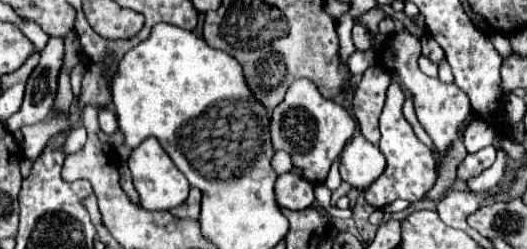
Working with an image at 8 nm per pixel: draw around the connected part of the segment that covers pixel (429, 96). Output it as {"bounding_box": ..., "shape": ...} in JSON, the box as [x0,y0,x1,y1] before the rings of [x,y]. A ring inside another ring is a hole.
{"bounding_box":[380,29,472,153],"shape":[[[400,29],[400,31],[394,31],[394,34],[390,36],[386,40],[386,48],[381,56],[380,65],[394,71],[400,85],[414,99],[414,109],[416,109],[418,121],[422,123],[426,133],[432,137],[436,149],[440,153],[444,153],[450,147],[450,143],[458,137],[458,127],[466,121],[468,113],[472,113],[472,107],[468,105],[468,95],[464,91],[460,91],[454,83],[442,83],[440,79],[432,79],[418,69],[416,61],[422,53],[422,45],[416,35],[412,35],[406,29]]]}

